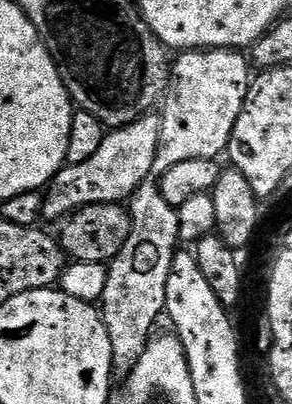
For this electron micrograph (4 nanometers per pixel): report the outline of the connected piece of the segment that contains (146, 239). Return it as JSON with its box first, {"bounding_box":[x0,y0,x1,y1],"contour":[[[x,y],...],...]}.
{"bounding_box":[99,48,251,378],"contour":[[[206,48],[185,50],[178,56],[181,57],[178,60],[174,59],[169,69],[169,86],[165,89],[163,107],[159,112],[161,133],[153,170],[127,200],[131,234],[127,242],[123,242],[123,250],[119,250],[119,254],[107,265],[109,270],[107,286],[103,286],[103,294],[99,301],[101,320],[107,326],[107,338],[111,338],[113,371],[121,378],[128,378],[131,370],[135,370],[139,358],[143,358],[149,341],[154,335],[153,327],[156,326],[157,319],[162,319],[167,298],[167,274],[171,274],[171,262],[179,251],[178,209],[172,208],[163,198],[159,182],[163,174],[167,174],[171,166],[179,166],[179,162],[187,162],[191,158],[212,160],[220,157],[220,152],[222,155],[228,149],[231,130],[235,130],[235,122],[243,110],[251,83],[251,71],[249,72],[251,64],[244,51],[232,48]]]}

